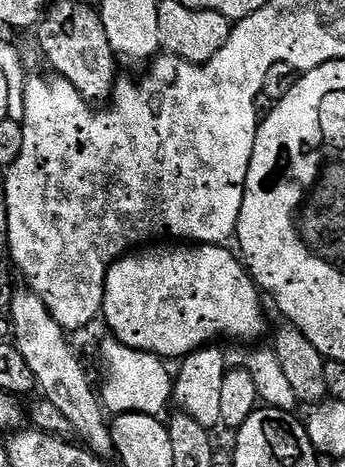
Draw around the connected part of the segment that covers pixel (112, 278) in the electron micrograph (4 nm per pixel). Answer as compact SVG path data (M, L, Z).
M150 244L113 262L106 277L101 313L114 333L111 335L133 350L157 354L163 360L181 360L215 343L222 335L242 344L253 343L253 338L266 330L263 295L241 257L233 249L226 249L230 248L222 244Z

